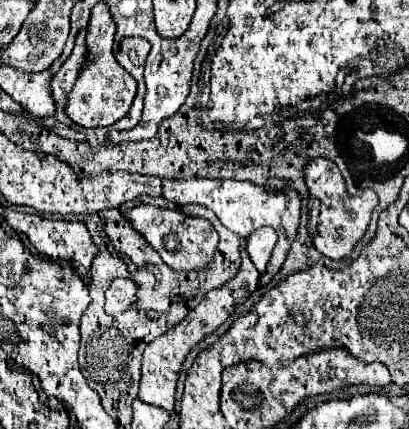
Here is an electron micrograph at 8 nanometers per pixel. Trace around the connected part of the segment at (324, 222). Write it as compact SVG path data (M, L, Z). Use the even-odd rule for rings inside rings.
M314 159L304 167L304 179L310 189L310 195L314 199L322 201L320 209L320 221L318 221L318 233L314 237L314 247L324 253L330 259L342 259L346 257L356 241L366 233L372 209L378 205L378 195L372 189L364 189L360 195L350 195L346 191L346 183L330 159Z

